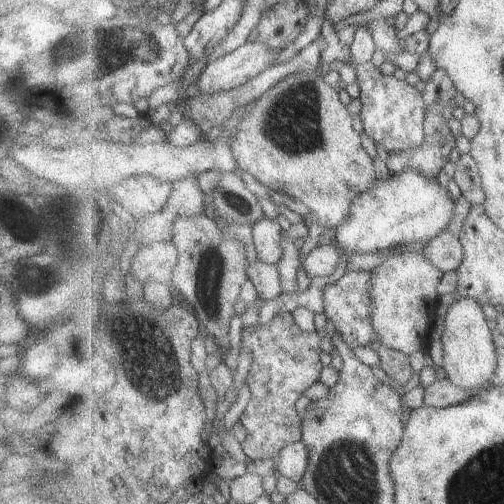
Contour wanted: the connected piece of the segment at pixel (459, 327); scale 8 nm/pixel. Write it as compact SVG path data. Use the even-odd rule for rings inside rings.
M461 297L451 304L445 314L442 342L444 344L443 368L446 377L457 386L474 394L487 389L498 365L494 343L494 328L489 325L484 306L474 298Z

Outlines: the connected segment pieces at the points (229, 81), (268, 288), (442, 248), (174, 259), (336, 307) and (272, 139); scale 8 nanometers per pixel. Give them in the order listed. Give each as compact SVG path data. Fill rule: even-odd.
M249 41L209 63L197 77L197 90L205 95L214 95L235 88L261 74L280 52L263 43Z
M257 258L254 262L248 261L246 273L261 303L274 299L284 291L277 264L268 265Z
M448 230L443 231L438 237L427 244L418 246L424 250L425 256L441 272L457 271L464 259L464 248L458 235Z
M153 242L139 250L133 260L133 272L143 284L149 281L169 282L179 259L180 252L175 245Z
M355 271L345 273L338 281L326 285L323 290L323 314L327 321L333 321L344 341L354 349L376 341L375 329L372 325L372 302L370 299L371 271Z
M319 66L281 79L244 110L237 132L232 132L231 146L237 168L251 174L267 188L293 196L307 206L311 214L302 217L307 228L321 225L331 233L346 220L355 198L371 188L376 179L373 157L367 154L361 134L353 128L352 114L339 100L339 87L330 86L323 79L326 73L327 69Z

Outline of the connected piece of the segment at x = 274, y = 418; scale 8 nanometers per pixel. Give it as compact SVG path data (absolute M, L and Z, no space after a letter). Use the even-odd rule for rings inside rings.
M279 309L277 316L266 325L254 324L242 329L242 340L240 350L251 353L252 362L247 386L250 390L250 400L240 416L240 422L247 430L247 438L242 442L241 447L246 456L251 459L272 459L277 460L279 453L290 443L302 440L301 416L298 416L297 400L304 396L304 392L319 381L319 374L323 370L321 362L321 338L323 334L317 331L305 332L294 319L290 309Z

